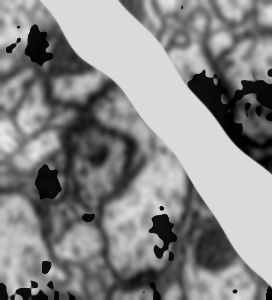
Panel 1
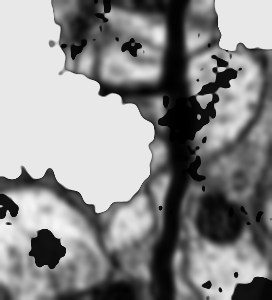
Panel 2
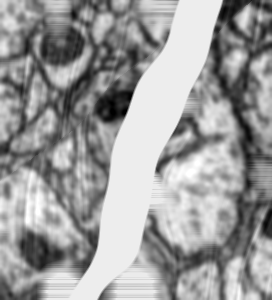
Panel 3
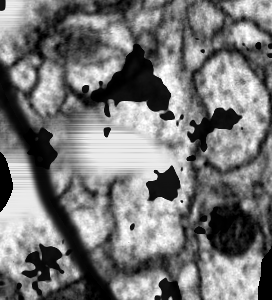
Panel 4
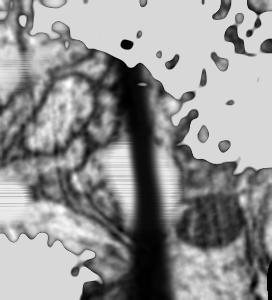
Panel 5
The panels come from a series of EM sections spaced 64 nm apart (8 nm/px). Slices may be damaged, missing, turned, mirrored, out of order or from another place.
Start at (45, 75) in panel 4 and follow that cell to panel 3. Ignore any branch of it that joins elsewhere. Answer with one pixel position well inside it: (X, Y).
(37, 98)

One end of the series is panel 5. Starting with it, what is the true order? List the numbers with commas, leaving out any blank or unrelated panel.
5, 2, 4, 1, 3

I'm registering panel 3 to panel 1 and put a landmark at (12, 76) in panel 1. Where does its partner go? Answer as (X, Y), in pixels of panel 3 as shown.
(13, 59)

